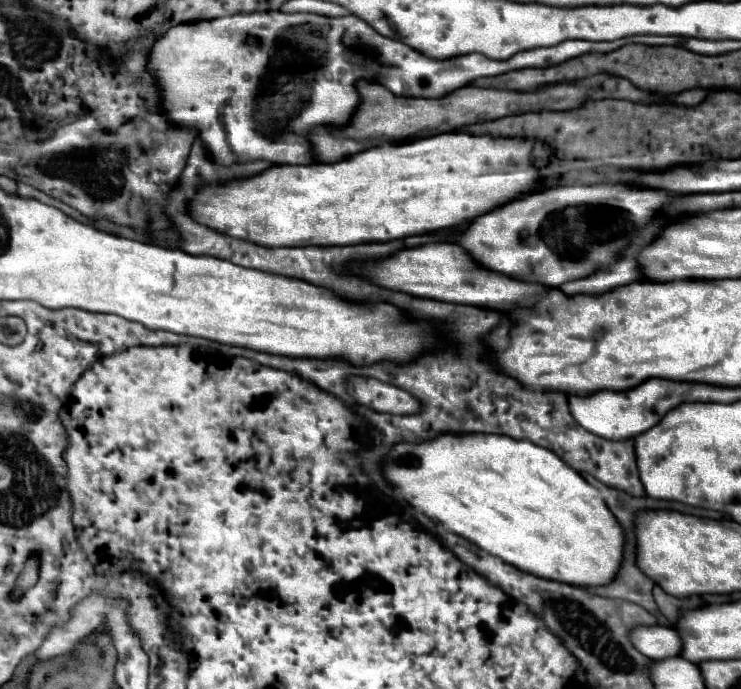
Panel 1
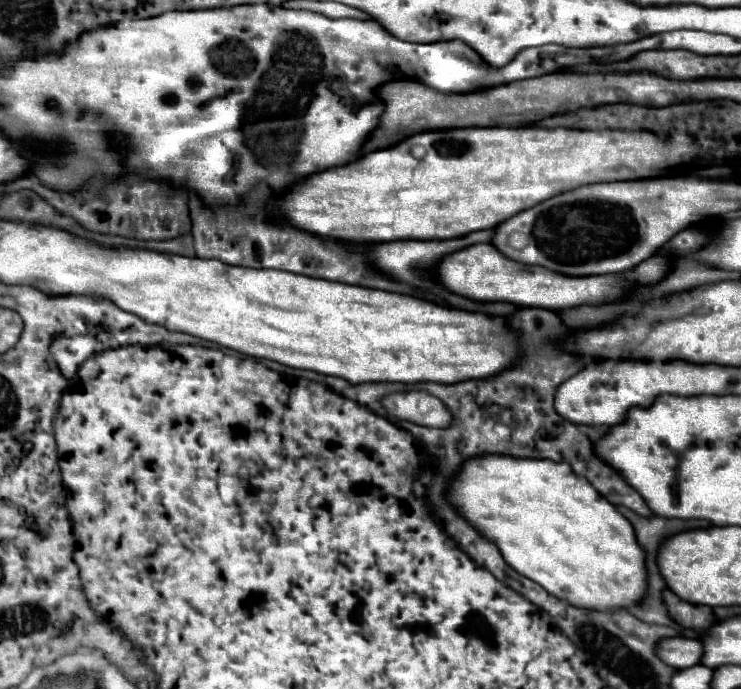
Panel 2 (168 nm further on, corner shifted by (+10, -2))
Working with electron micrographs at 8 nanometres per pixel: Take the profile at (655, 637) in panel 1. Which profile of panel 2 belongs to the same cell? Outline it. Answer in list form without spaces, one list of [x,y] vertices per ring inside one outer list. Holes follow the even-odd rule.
[[[672,637],[672,639],[660,641],[658,655],[660,655],[660,659],[664,659],[664,663],[668,663],[676,669],[686,669],[686,667],[694,667],[702,661],[704,647],[696,639]]]

